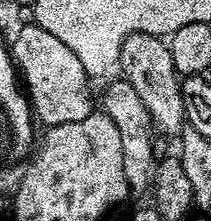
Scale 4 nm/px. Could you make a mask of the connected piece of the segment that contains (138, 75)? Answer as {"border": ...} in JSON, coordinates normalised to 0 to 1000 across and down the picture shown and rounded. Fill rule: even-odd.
{"border":[[[626,149],[569,217],[559,312],[583,362],[654,412],[654,448],[673,448],[687,502],[701,507],[716,561],[777,602],[848,606],[877,579],[872,489],[863,484],[858,353],[825,303],[825,267],[806,267],[791,199],[720,149]]]}

